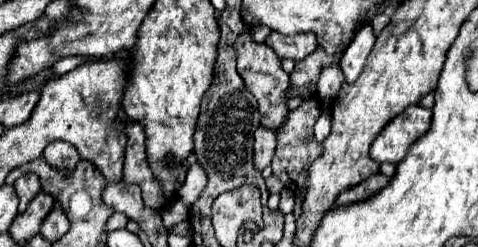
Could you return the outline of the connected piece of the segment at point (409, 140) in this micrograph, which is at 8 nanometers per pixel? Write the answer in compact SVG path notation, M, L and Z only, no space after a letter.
M409 106L401 116L393 118L385 130L377 136L371 146L371 156L375 162L399 164L409 148L427 134L431 126L431 110L423 106Z

